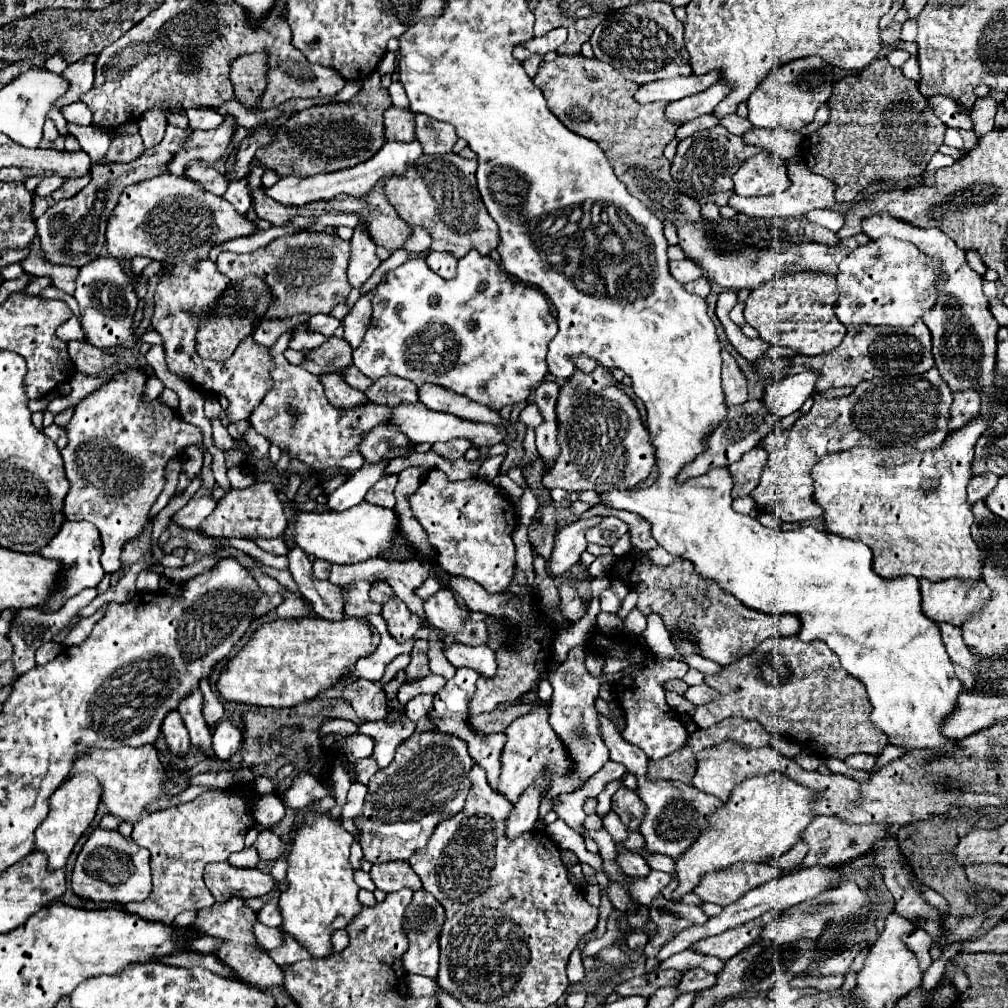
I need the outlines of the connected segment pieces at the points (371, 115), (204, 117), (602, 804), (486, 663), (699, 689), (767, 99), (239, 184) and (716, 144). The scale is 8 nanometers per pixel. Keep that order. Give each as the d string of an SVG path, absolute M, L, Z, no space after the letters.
M373 72L365 82L359 94L343 104L327 104L327 106L311 106L307 110L297 112L289 118L273 136L271 144L257 150L257 160L265 164L265 168L275 170L279 176L315 176L321 172L345 170L355 164L361 164L373 158L385 140L383 112L391 106L391 96L385 88L381 88L379 72Z
M211 107L206 109L189 109L186 111L188 118L189 128L197 130L211 130L211 128L217 128L221 122L223 122L223 116L219 116Z
M623 779L615 780L607 784L603 792L597 796L598 804L596 808L597 815L603 820L605 815L611 811L612 796L623 783Z
M451 644L451 648L445 650L445 656L455 668L473 668L483 678L495 676L497 658L489 646L465 648L463 644Z
M703 684L689 686L689 690L683 694L683 698L687 698L695 706L701 706L701 704L707 704L709 700L713 700L713 690L705 688Z
M809 56L793 60L777 68L749 98L749 122L757 128L781 128L799 132L803 126L811 124L815 112L827 102L833 88L833 66L821 56Z
M247 178L245 180L237 180L229 184L229 190L223 196L225 200L229 200L233 204L233 208L239 214L245 214L251 206L251 196L249 196L249 188L247 188Z
M719 124L711 130L703 130L701 134L683 140L677 146L675 162L671 166L671 176L679 192L691 198L703 198L717 192L729 192L733 190L733 180L731 180L733 172L737 172L737 168L741 166L745 158L751 158L757 152L761 152L761 148L747 146L739 136L733 136L729 130L725 130Z

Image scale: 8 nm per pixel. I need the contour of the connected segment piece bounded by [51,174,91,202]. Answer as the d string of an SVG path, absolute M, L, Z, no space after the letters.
M87 174L87 176L81 176L81 178L69 178L57 192L51 194L51 198L53 198L55 202L65 200L65 198L71 198L71 196L75 196L77 192L81 192L89 182L91 182L91 176L89 176L89 174Z

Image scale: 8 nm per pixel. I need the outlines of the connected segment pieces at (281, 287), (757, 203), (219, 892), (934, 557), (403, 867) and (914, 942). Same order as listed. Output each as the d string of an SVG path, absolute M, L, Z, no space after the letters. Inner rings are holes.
M299 232L293 236L275 238L267 246L249 254L221 252L217 258L217 268L229 280L241 280L247 274L265 278L275 296L273 306L267 310L267 318L329 314L333 306L343 304L351 292L349 282L345 280L345 264L349 264L349 242L325 232Z
M795 156L793 160L787 160L789 164L789 180L791 186L781 192L781 194L769 194L769 196L753 196L753 198L743 198L733 194L727 202L727 206L731 206L733 210L737 210L739 214L745 214L747 218L775 218L775 216L797 216L797 214L807 214L809 210L815 208L831 208L835 206L835 184L829 182L827 178L813 174L809 168L805 168L801 156Z
M211 862L205 866L205 884L217 902L225 902L231 896L263 898L275 888L275 878L257 868L239 870L227 862Z
M979 414L975 420L971 420L969 424L965 424L963 428L959 428L957 432L949 432L945 442L937 448L937 450L927 450L921 452L917 448L853 448L853 450L845 450L841 454L829 454L825 458L821 458L815 466L813 466L813 500L817 500L817 504L821 508L825 508L823 512L823 520L825 520L825 532L827 534L835 534L847 540L861 540L863 544L867 544L873 552L873 570L883 576L883 578L899 578L899 576L915 576L915 578L927 578L929 582L941 582L941 580L949 580L949 578L957 578L961 582L969 582L969 584L977 584L983 576L981 576L981 550L977 548L977 544L971 538L971 524L973 524L973 512L971 506L967 504L967 484L971 480L971 462L973 462L973 454L975 454L975 442L977 438L989 428L989 414ZM931 478L939 488L931 494L925 494L921 490L921 482Z
M405 860L373 864L371 878L375 886L383 892L393 892L393 890L403 890L403 888L411 888L413 892L417 892L421 888L419 876L411 870L411 866Z
M915 928L913 932L903 934L901 940L903 940L903 942L905 942L913 952L915 952L915 956L919 958L920 967L922 971L925 972L933 962L929 954L933 943L932 938L927 934L927 932L923 932L921 928Z

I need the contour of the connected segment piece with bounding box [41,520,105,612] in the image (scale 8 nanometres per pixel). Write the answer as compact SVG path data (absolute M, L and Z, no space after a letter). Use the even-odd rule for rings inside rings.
M65 520L63 522L63 528L59 530L59 534L41 550L41 556L45 558L51 558L51 560L59 560L63 562L63 574L61 574L61 584L59 584L59 592L51 598L51 602L47 606L43 606L41 610L57 610L61 608L61 604L75 596L77 592L81 592L83 588L91 588L91 586L97 586L105 572L99 564L99 556L101 556L101 538L99 538L99 532L97 528L93 528L93 524L89 522L69 522Z

